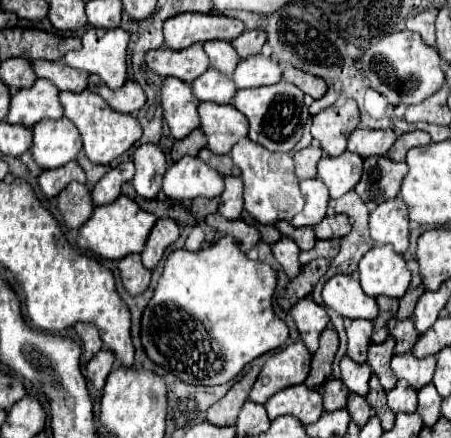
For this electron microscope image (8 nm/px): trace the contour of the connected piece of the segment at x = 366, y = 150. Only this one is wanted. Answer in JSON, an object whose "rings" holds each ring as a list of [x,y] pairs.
{"rings":[[[357,128],[349,134],[347,150],[357,152],[361,158],[383,156],[383,154],[387,154],[387,150],[393,146],[395,140],[397,138],[395,138],[393,130],[361,130],[361,128]]]}

